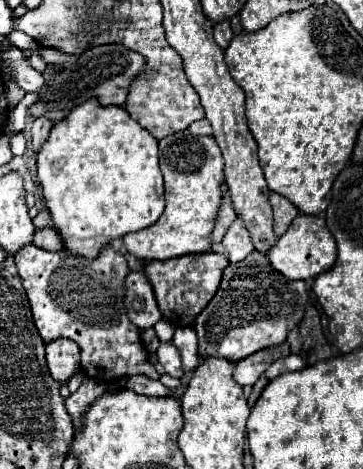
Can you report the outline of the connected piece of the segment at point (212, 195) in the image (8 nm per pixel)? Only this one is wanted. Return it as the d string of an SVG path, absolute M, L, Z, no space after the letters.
M179 131L159 141L159 165L165 179L165 211L151 227L127 233L123 243L139 259L173 259L211 249L209 233L221 201L219 183L223 181L223 157L213 137L195 137Z

